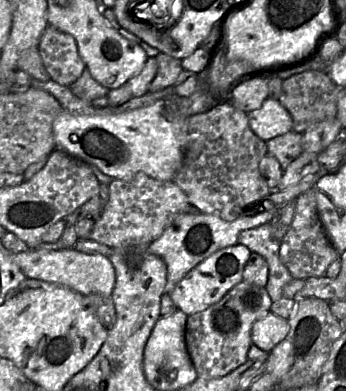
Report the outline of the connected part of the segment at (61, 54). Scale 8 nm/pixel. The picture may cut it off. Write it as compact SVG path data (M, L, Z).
M48 25L37 45L50 79L62 86L73 84L86 69L72 35Z

